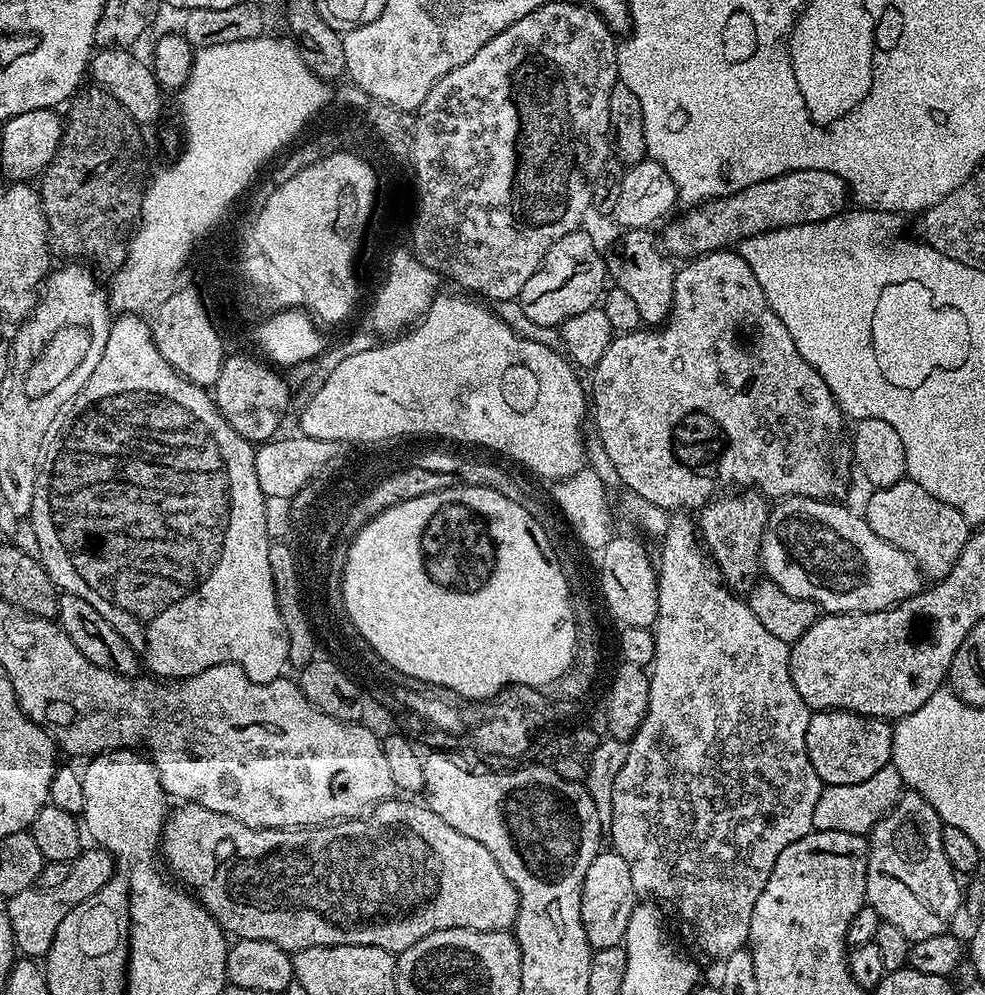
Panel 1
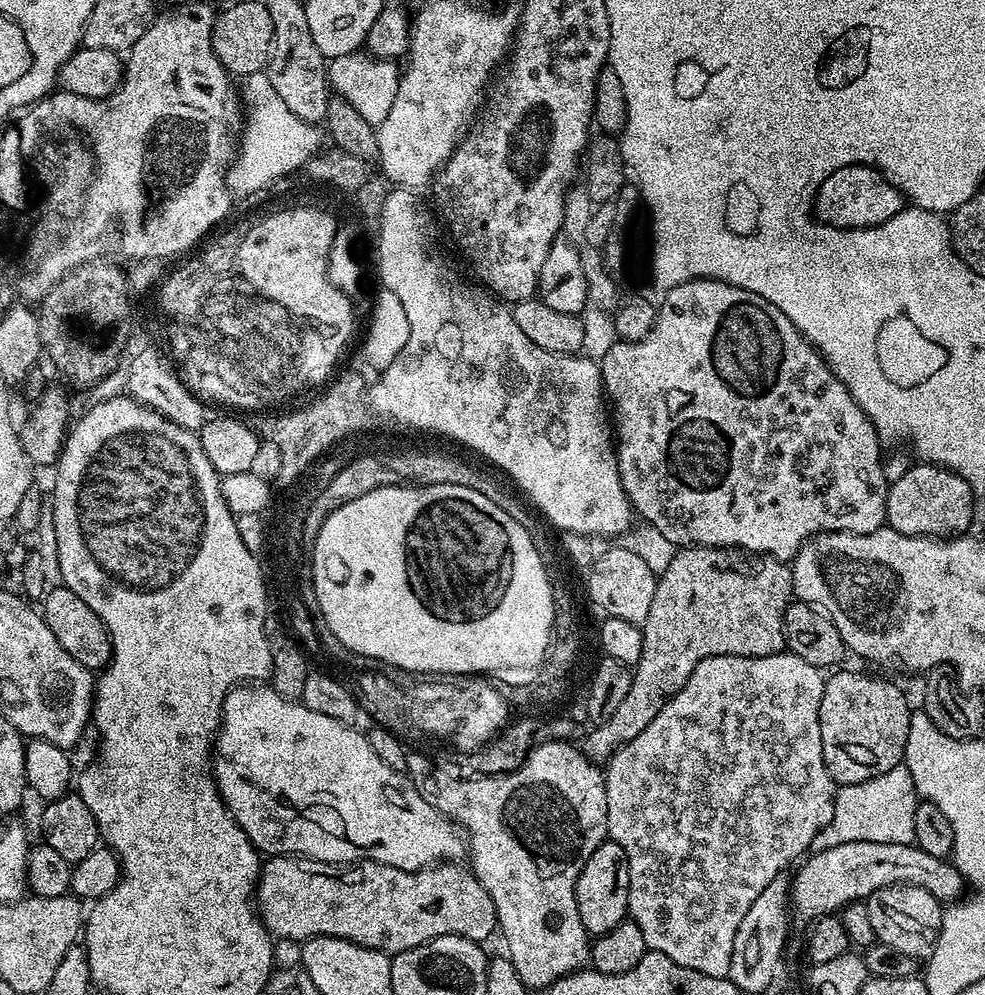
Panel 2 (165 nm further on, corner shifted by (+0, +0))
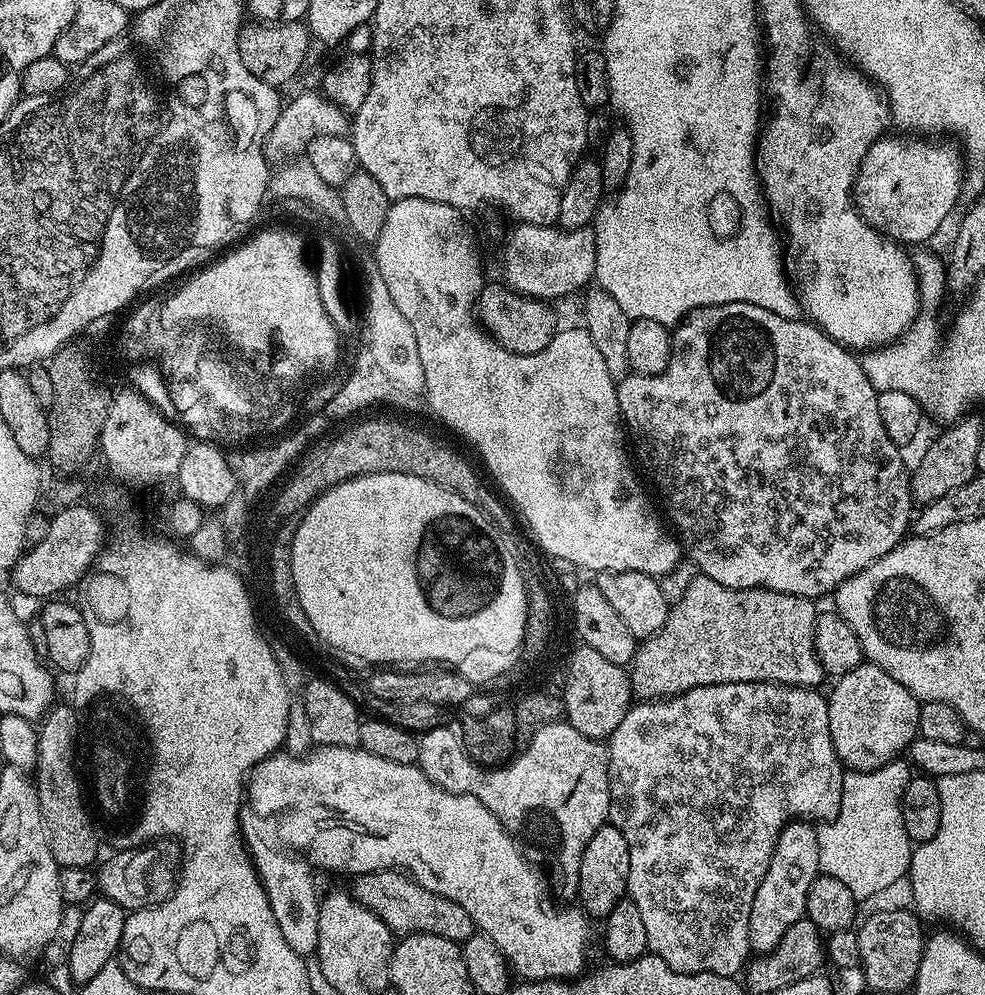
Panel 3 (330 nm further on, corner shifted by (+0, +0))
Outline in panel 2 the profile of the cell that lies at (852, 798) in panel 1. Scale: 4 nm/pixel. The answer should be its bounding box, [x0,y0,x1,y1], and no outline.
[811,762,918,852]

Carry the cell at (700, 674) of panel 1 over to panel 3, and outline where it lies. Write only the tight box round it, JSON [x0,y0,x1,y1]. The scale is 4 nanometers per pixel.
[607,682,845,977]

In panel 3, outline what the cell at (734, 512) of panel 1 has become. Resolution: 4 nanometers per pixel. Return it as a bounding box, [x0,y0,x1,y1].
[630,574,826,701]

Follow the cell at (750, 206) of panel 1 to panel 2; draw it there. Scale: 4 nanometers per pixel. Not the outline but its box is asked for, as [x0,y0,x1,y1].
[814,164,906,228]

